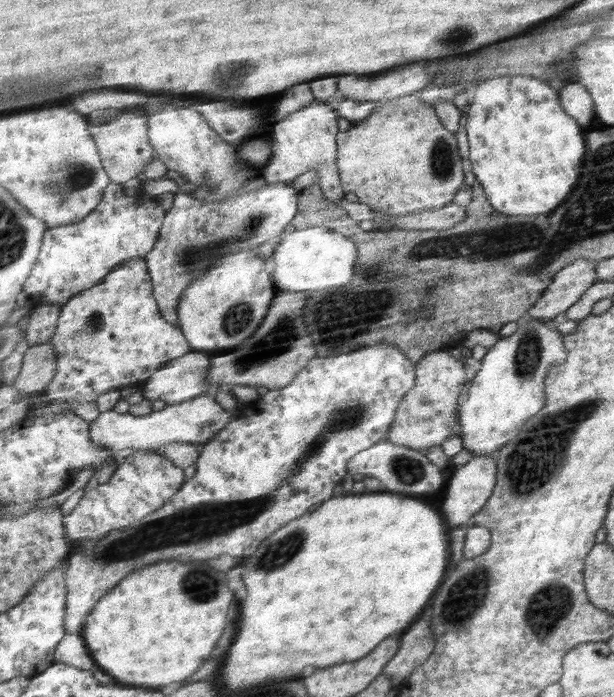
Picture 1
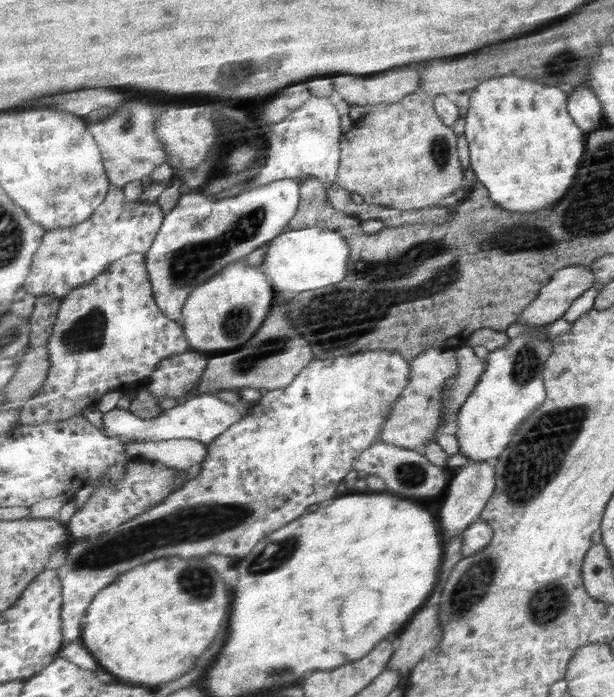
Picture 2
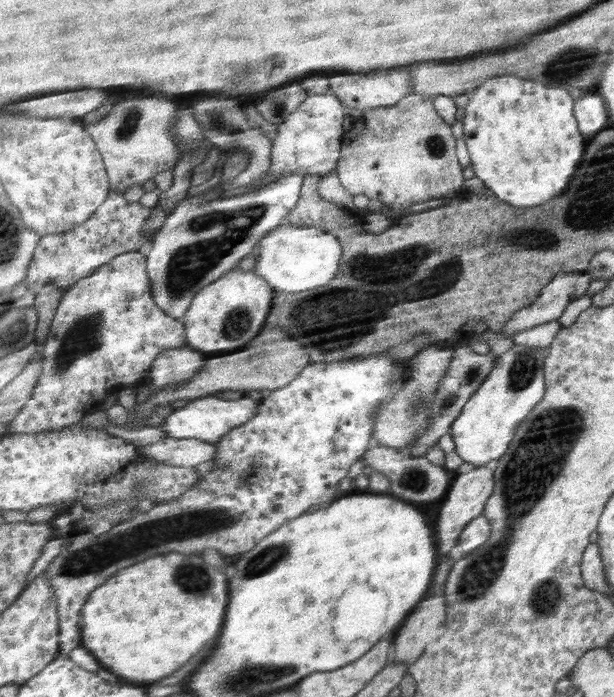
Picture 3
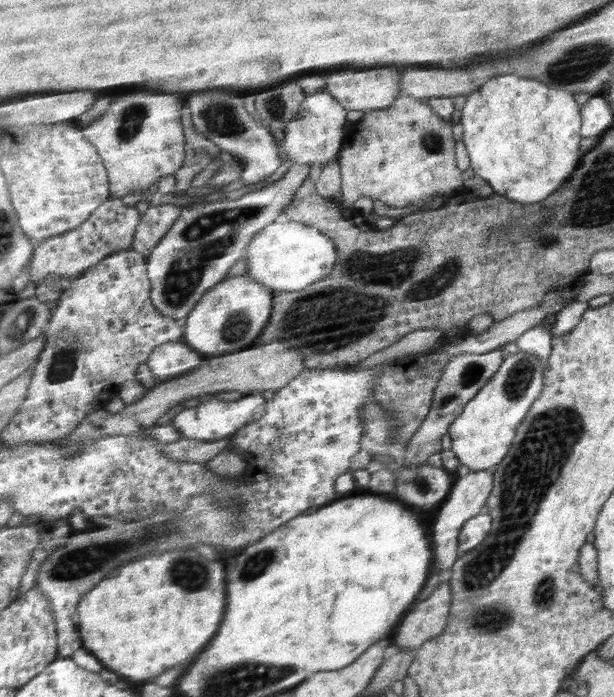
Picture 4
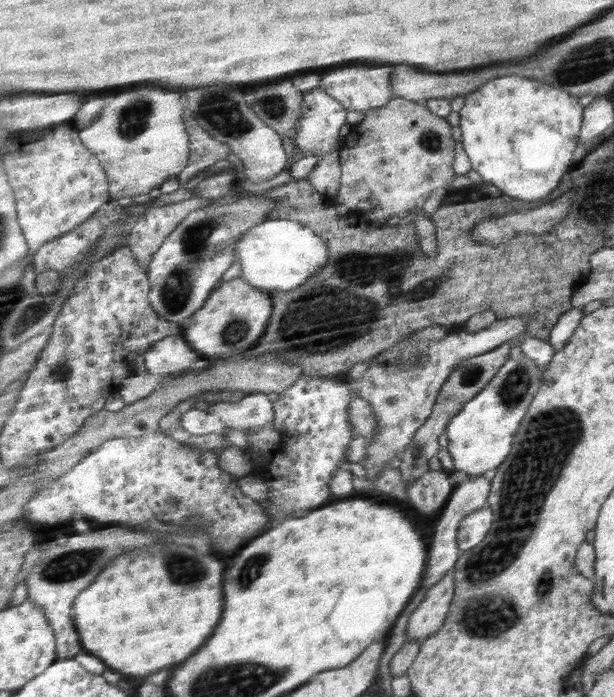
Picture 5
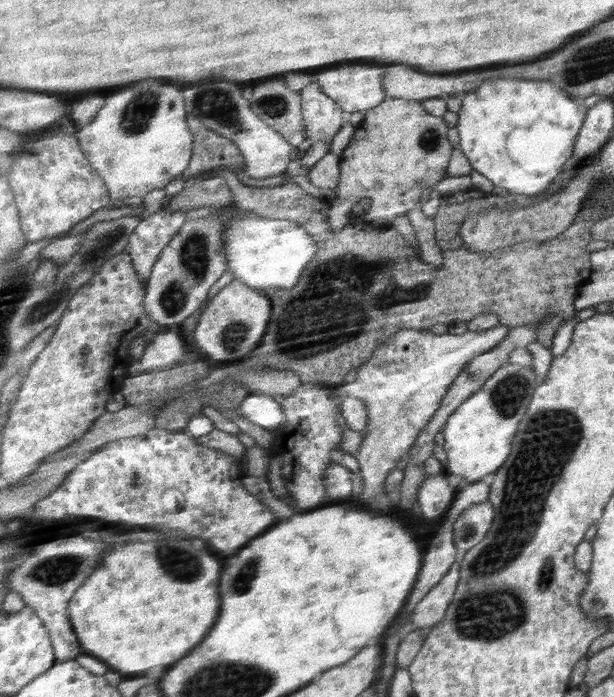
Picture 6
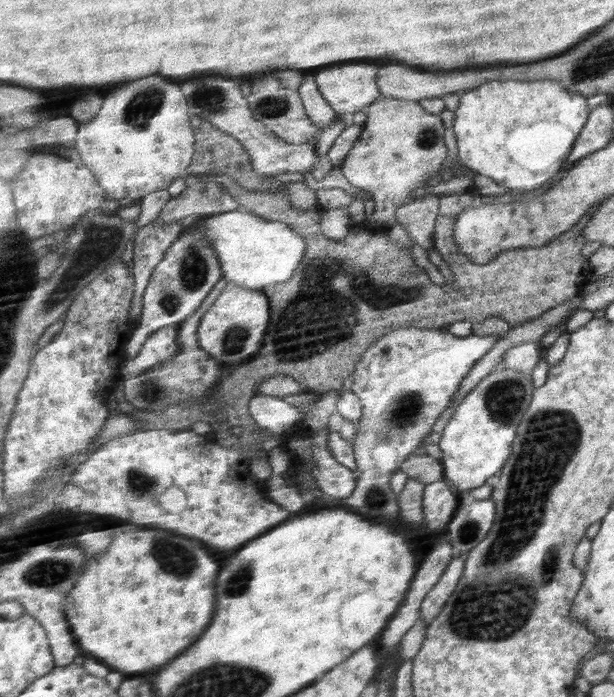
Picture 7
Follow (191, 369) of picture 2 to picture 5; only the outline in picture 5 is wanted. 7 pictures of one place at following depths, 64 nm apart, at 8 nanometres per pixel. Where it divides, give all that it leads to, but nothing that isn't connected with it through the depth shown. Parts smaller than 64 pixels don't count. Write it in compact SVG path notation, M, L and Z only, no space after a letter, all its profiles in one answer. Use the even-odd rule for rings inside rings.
M182 335L166 337L144 353L144 366L156 375L189 371L204 361L198 351L190 350L190 346Z

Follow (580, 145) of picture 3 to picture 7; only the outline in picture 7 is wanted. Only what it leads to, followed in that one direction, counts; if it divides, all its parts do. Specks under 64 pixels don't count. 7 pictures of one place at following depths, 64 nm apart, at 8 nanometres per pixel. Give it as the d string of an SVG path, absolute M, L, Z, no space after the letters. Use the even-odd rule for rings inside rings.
M548 79L536 81L536 84L496 84L496 81L492 81L486 86L461 92L459 99L460 103L454 111L456 118L453 126L458 143L458 160L468 169L488 176L496 184L518 193L539 189L560 170L590 114L584 95Z

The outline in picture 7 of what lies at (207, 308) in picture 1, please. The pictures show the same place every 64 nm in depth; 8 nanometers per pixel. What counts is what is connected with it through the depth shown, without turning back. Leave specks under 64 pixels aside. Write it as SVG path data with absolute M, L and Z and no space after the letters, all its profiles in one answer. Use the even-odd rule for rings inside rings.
M233 282L228 283L201 318L197 337L202 348L209 351L214 358L222 358L222 362L228 364L245 364L250 361L264 344L272 321L272 308L266 298L262 291L241 288Z

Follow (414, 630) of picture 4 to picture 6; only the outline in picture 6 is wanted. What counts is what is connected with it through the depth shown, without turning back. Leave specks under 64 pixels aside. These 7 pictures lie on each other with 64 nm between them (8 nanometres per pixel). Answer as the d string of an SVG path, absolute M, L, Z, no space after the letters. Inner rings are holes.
M460 559L448 569L448 572L434 585L413 610L411 617L415 629L432 629L438 624L452 600L458 580L460 580Z

